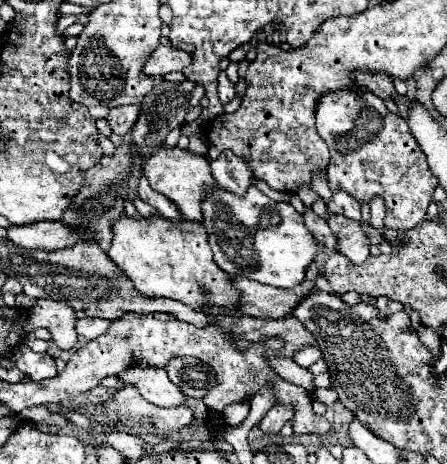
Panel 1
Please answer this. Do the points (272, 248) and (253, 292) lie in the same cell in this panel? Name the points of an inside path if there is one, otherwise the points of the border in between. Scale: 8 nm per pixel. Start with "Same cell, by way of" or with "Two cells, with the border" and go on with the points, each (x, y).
Two cells, with the border (232, 277), (240, 275), (245, 279), (250, 279), (263, 285), (270, 285), (281, 289), (292, 289), (303, 283), (306, 279), (308, 268), (315, 262)

